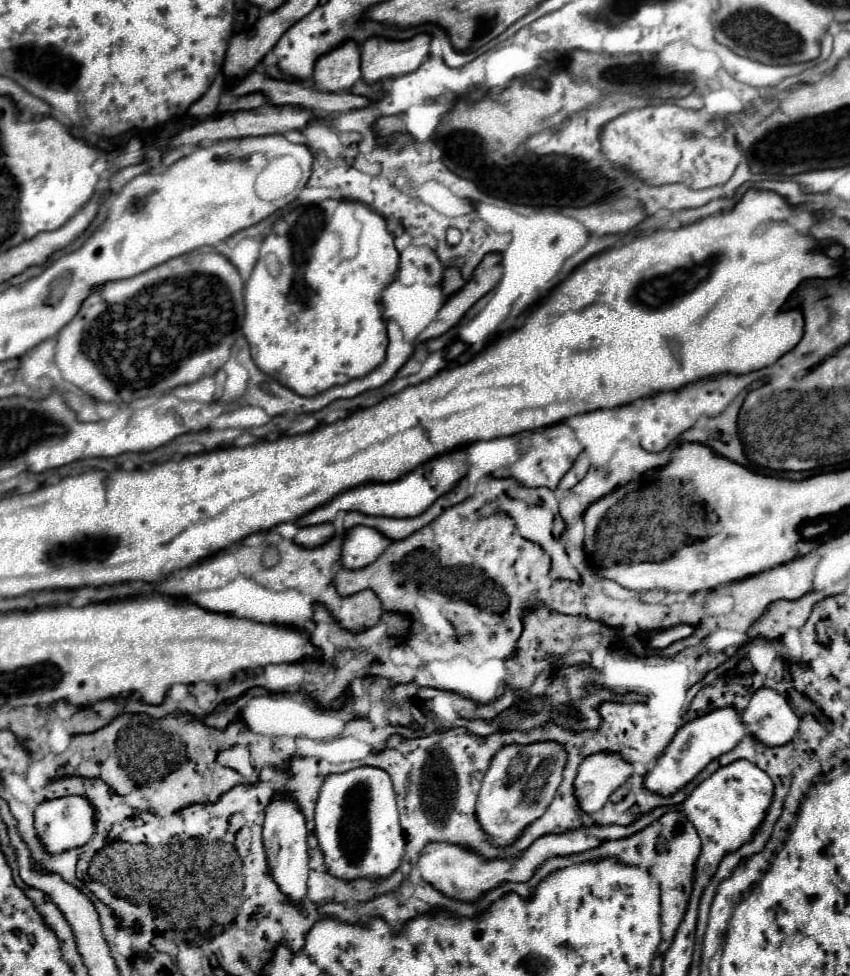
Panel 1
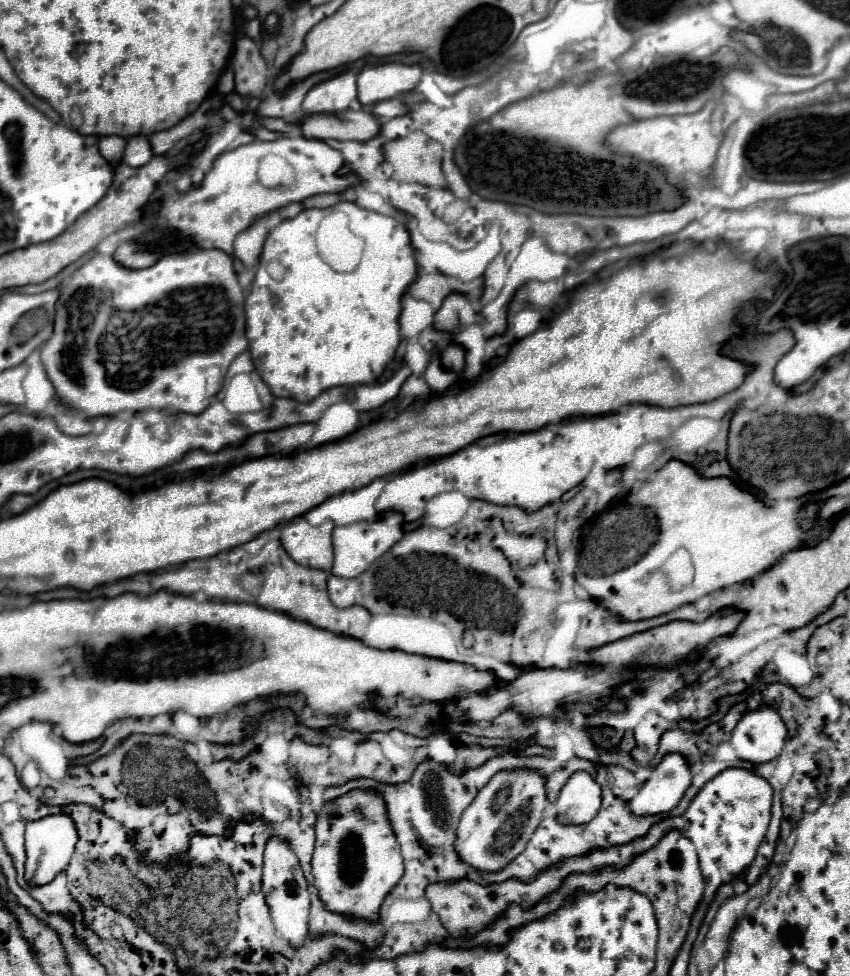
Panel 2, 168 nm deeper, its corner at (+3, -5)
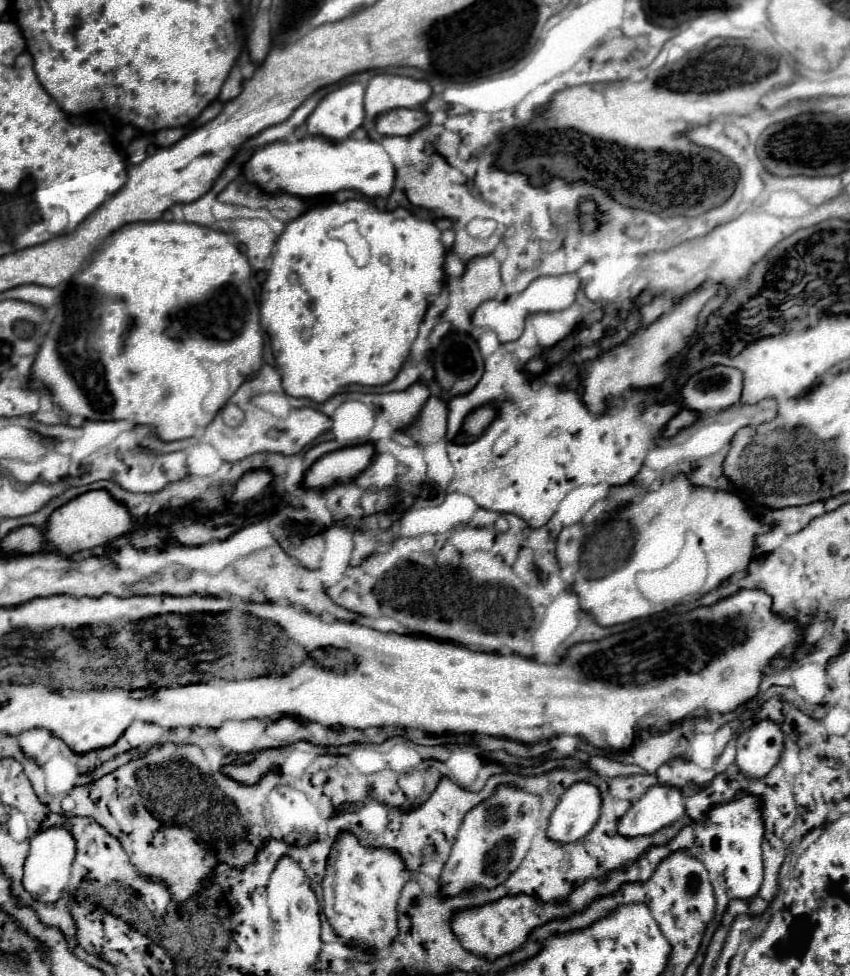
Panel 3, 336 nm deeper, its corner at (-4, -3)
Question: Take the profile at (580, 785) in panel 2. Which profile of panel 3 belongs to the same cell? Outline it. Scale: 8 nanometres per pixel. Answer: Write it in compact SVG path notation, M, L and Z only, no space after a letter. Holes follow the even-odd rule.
M588 782L570 786L550 816L546 836L558 844L568 844L584 838L598 822L600 792Z

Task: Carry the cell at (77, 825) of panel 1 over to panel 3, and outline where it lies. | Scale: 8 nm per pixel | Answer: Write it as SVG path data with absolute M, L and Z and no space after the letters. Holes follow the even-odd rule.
M54 826L34 834L30 838L30 852L24 862L24 878L22 878L24 890L28 890L32 898L38 902L44 902L44 904L58 902L62 898L62 892L68 886L74 854L76 854L76 842L66 828Z

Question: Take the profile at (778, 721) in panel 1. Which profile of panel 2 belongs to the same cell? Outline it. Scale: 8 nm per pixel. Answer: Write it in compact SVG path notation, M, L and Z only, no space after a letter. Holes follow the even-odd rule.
M761 706L743 714L729 742L735 748L737 758L761 764L781 754L785 738L787 728L781 716L775 712L775 708Z

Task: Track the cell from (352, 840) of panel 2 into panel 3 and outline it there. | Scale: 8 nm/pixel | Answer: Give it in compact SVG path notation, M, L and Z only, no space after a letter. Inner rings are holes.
M342 832L328 858L326 878L322 882L322 912L334 932L344 938L354 952L374 956L398 936L396 902L408 878L410 872L394 850L364 848L356 836Z

